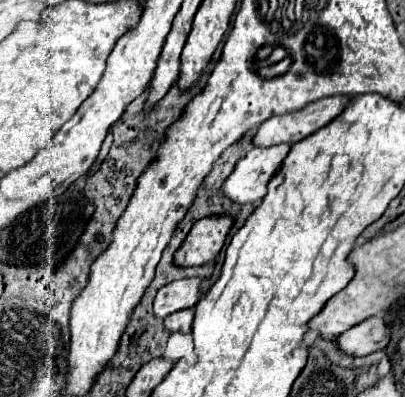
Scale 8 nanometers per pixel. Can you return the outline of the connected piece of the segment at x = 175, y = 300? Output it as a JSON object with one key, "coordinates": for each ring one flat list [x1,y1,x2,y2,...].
{"coordinates":[[186,278,186,280,176,280,162,286,154,298,154,308,152,308,154,316,162,320,176,310,194,306,202,296,198,284,200,284,200,278]]}

